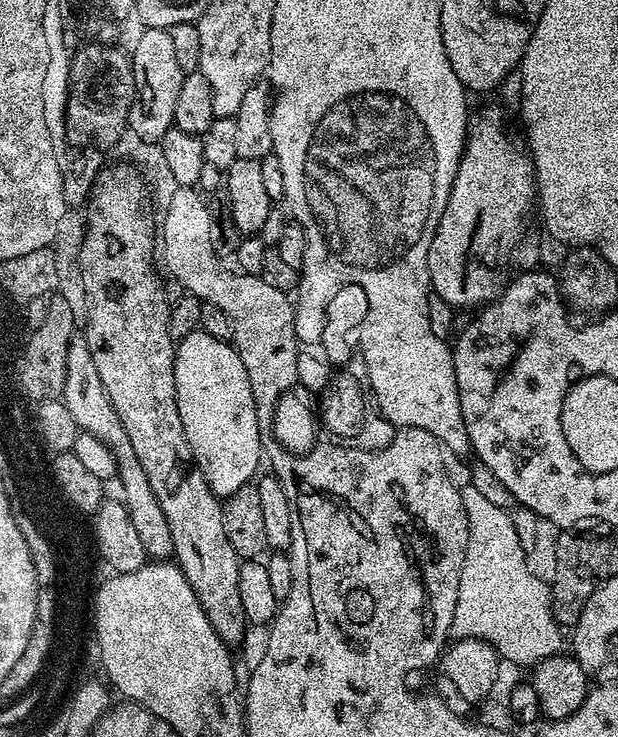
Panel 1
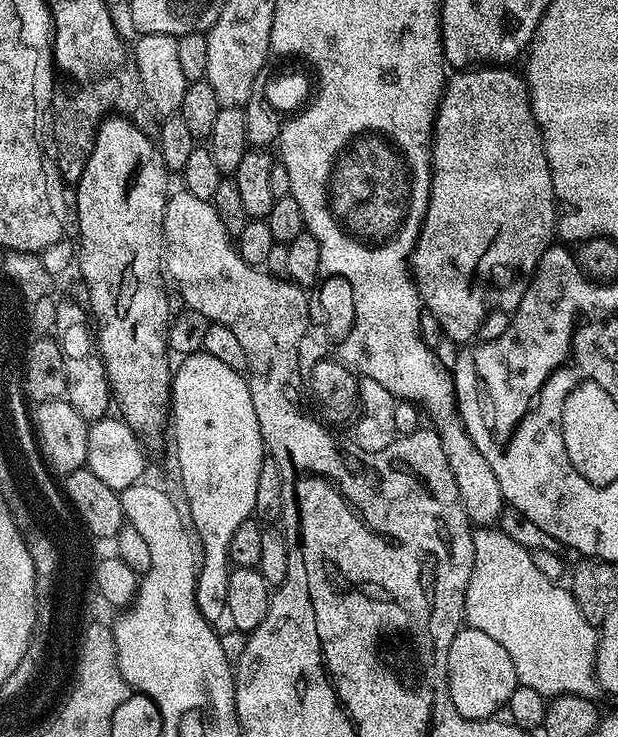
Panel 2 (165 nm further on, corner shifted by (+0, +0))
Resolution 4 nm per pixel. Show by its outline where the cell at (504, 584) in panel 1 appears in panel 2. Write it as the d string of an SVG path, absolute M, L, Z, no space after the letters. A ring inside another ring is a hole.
M480 526L475 529L472 537L474 542L474 566L470 574L470 582L466 590L466 602L464 603L464 619L467 627L476 628L483 634L488 634L494 638L495 642L503 647L510 654L510 658L514 662L514 670L517 672L517 677L520 680L520 686L530 687L533 690L538 690L546 698L555 698L557 696L576 695L585 697L595 697L595 692L598 692L598 681L596 679L596 648L598 645L598 632L592 626L587 618L583 616L582 610L579 608L578 602L573 594L563 583L546 578L546 574L542 574L542 570L538 570L538 566L534 566L534 558L528 549L523 548L504 532L500 531L496 526Z

